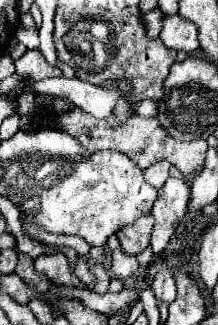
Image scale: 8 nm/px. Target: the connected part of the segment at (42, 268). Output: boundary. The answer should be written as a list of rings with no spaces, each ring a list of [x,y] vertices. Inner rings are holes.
[[[62,253],[42,255],[34,260],[36,271],[43,273],[53,283],[76,288],[88,288],[70,269],[69,260]]]

